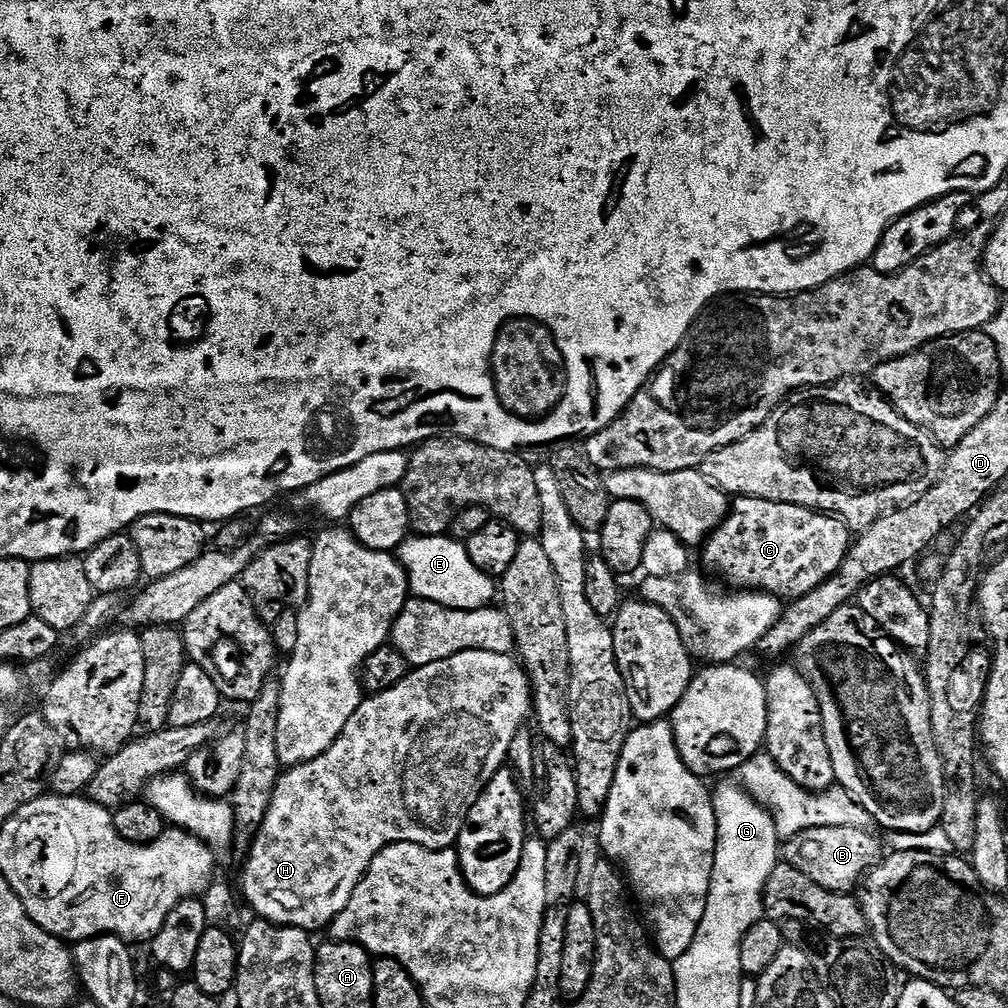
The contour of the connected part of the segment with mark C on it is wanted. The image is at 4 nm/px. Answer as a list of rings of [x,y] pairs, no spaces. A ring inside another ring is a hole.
[[[742,496],[733,499],[730,504],[730,511],[725,516],[724,521],[716,528],[716,531],[708,537],[703,545],[704,560],[717,572],[720,576],[725,576],[730,583],[733,584],[733,589],[736,590],[755,590],[757,592],[767,592],[770,596],[777,598],[799,598],[805,596],[807,592],[812,592],[820,584],[826,583],[828,579],[835,575],[836,571],[842,566],[844,555],[848,553],[850,547],[850,529],[842,520],[837,520],[836,517],[827,515],[823,512],[816,512],[813,508],[803,508],[802,506],[794,506],[793,504],[775,504],[769,500],[759,500],[753,496]]]

